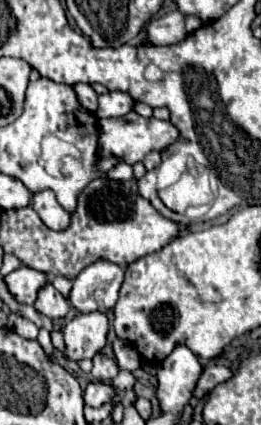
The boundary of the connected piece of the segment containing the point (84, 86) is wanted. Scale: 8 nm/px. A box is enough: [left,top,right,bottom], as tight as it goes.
[72,83,98,113]

